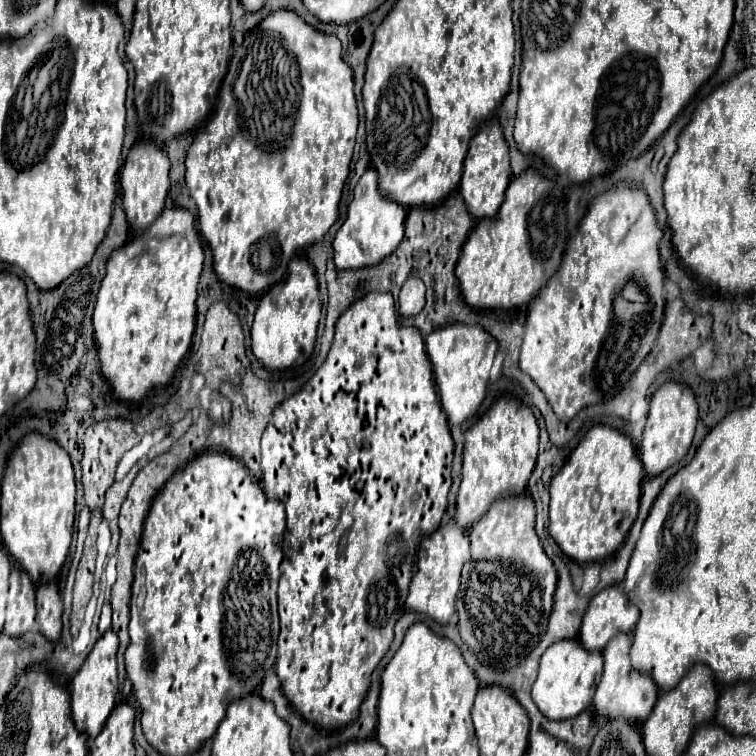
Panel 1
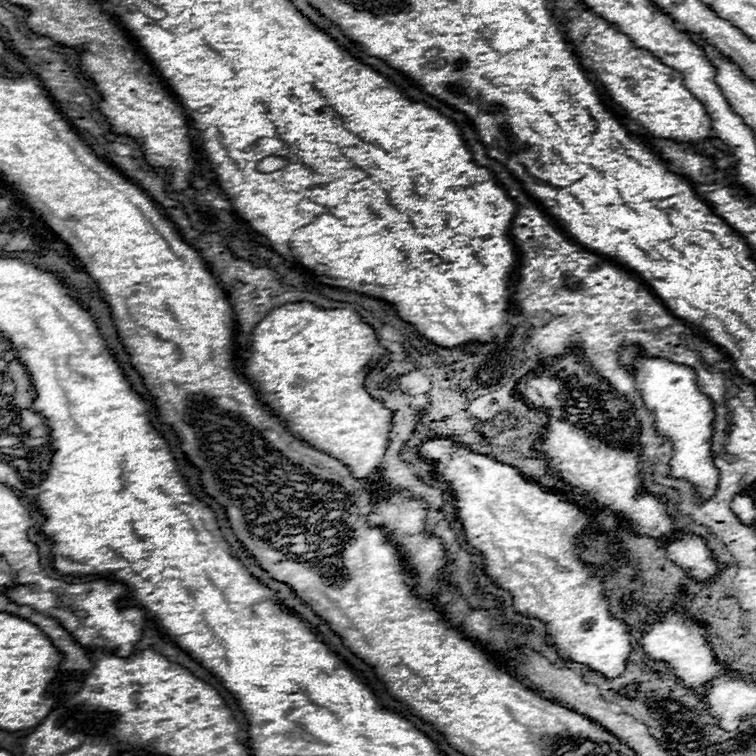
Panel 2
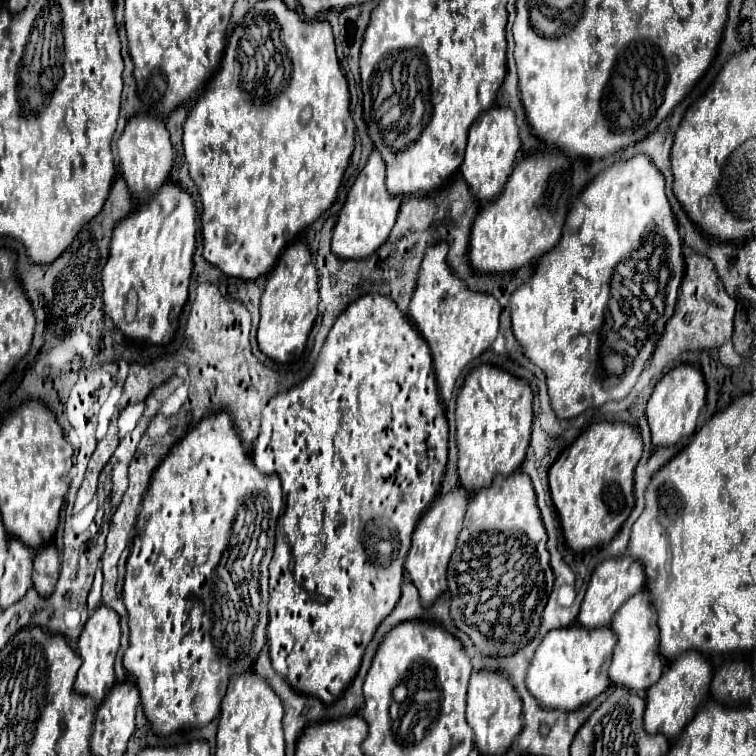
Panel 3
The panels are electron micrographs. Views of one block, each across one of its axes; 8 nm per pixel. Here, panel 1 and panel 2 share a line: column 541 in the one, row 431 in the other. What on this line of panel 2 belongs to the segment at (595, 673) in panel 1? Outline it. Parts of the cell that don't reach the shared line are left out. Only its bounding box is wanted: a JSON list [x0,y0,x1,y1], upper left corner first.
[620,348,718,496]

